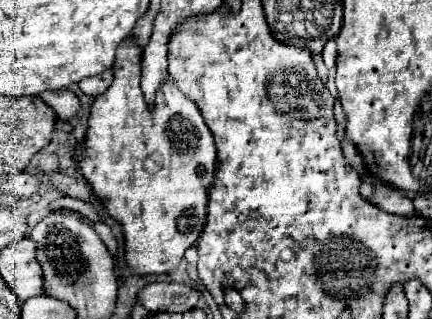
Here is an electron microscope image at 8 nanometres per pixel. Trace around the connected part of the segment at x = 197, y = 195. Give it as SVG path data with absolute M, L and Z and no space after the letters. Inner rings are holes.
M127 36L117 48L113 62L113 82L99 94L91 106L89 128L81 142L81 150L71 148L73 162L81 168L85 180L95 190L99 200L105 200L105 210L117 222L123 224L125 232L125 258L135 274L165 274L181 264L183 254L199 238L207 220L209 188L217 170L217 146L209 126L205 124L201 110L195 100L185 96L171 76L165 78L155 94L155 104L147 106L139 80L141 80L141 56L143 50L137 46L135 36ZM149 162L155 162L151 170Z

